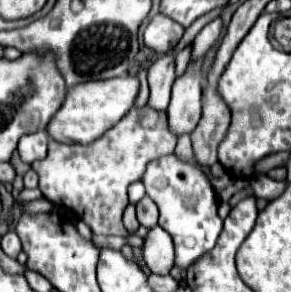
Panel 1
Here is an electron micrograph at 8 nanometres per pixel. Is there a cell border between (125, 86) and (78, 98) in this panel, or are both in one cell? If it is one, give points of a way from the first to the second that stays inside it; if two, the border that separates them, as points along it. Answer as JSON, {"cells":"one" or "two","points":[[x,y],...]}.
{"cells":"one","points":[[100,92]]}

